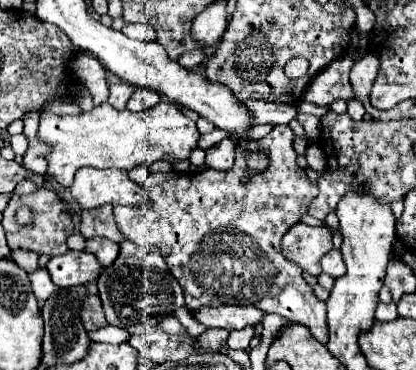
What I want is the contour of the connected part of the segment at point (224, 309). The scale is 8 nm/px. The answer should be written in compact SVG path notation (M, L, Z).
M219 305L219 307L203 307L193 315L205 327L221 327L227 331L245 329L247 325L257 325L263 321L265 313L255 309L253 305Z

